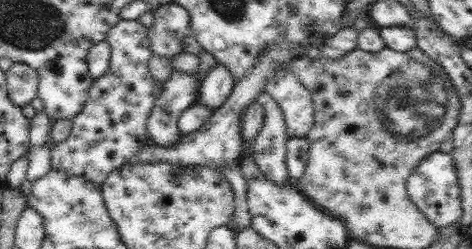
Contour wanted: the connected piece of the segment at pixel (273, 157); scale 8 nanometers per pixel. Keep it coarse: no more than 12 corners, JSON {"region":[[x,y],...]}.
{"region":[[266,89],[257,101],[265,123],[251,145],[261,173],[293,183],[286,164],[283,110]]}

